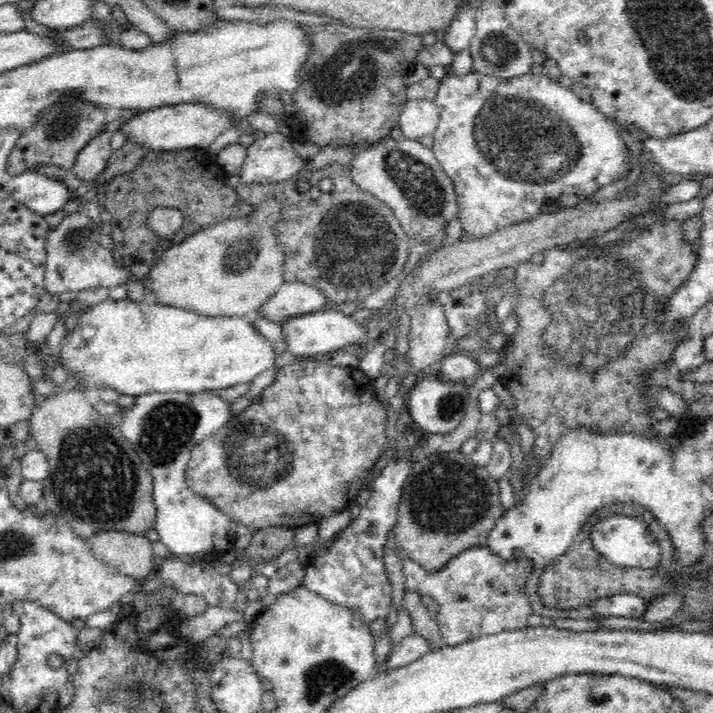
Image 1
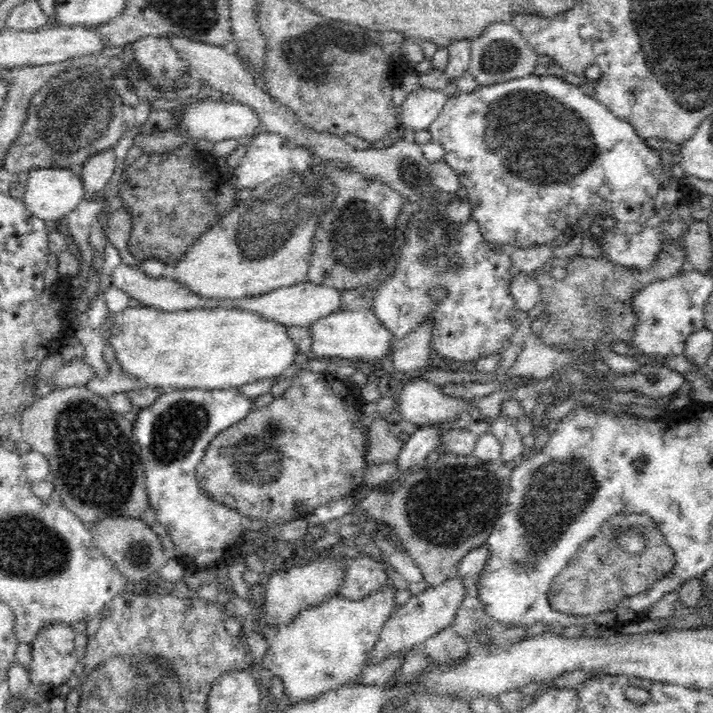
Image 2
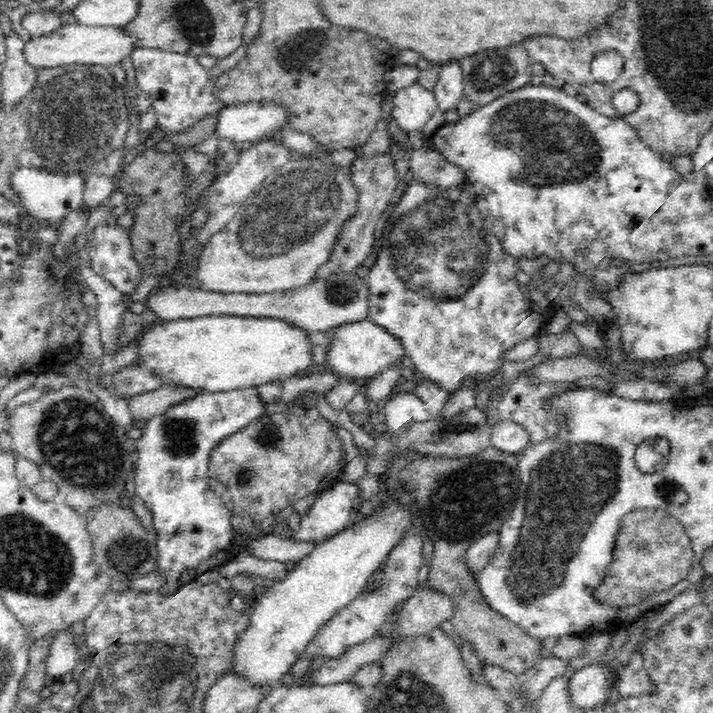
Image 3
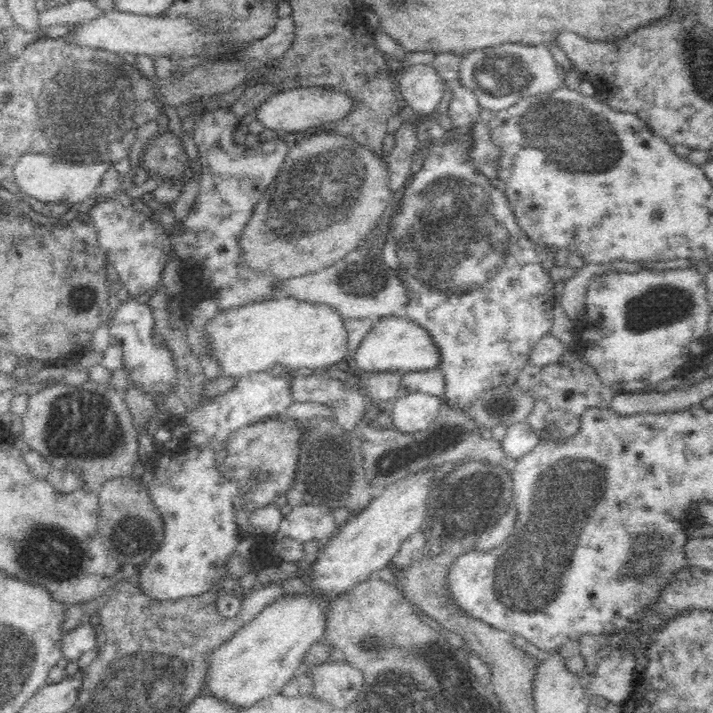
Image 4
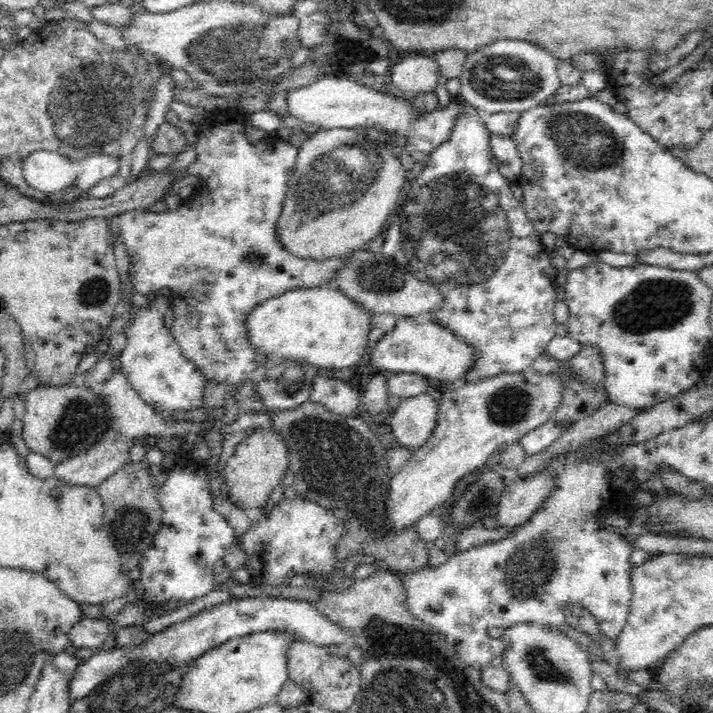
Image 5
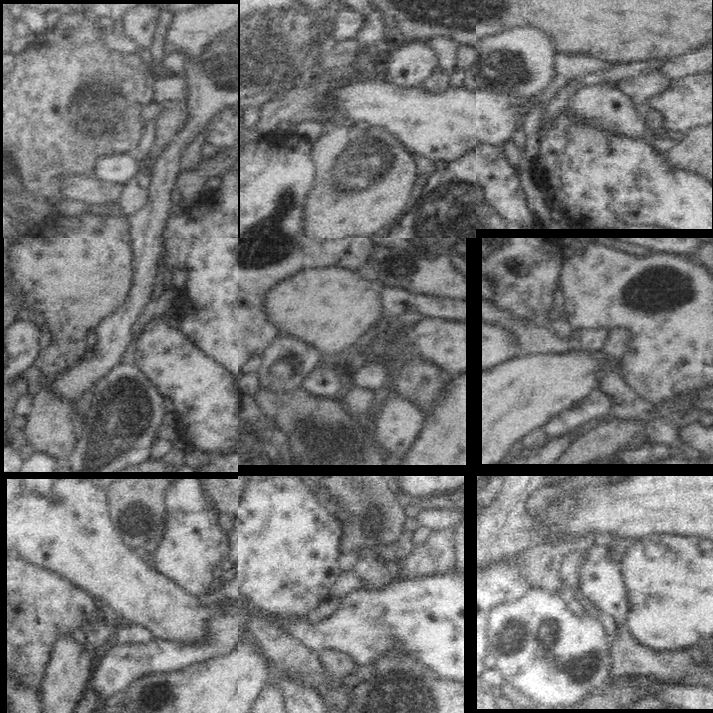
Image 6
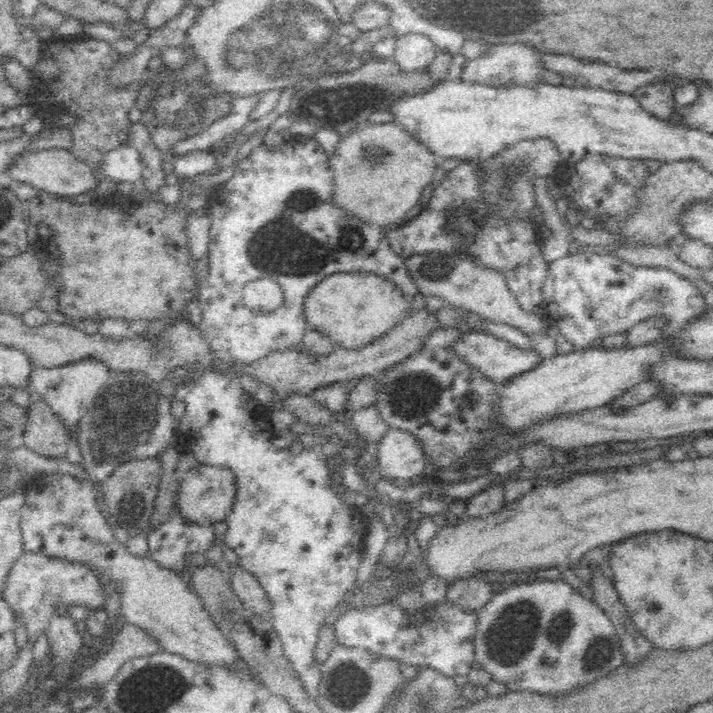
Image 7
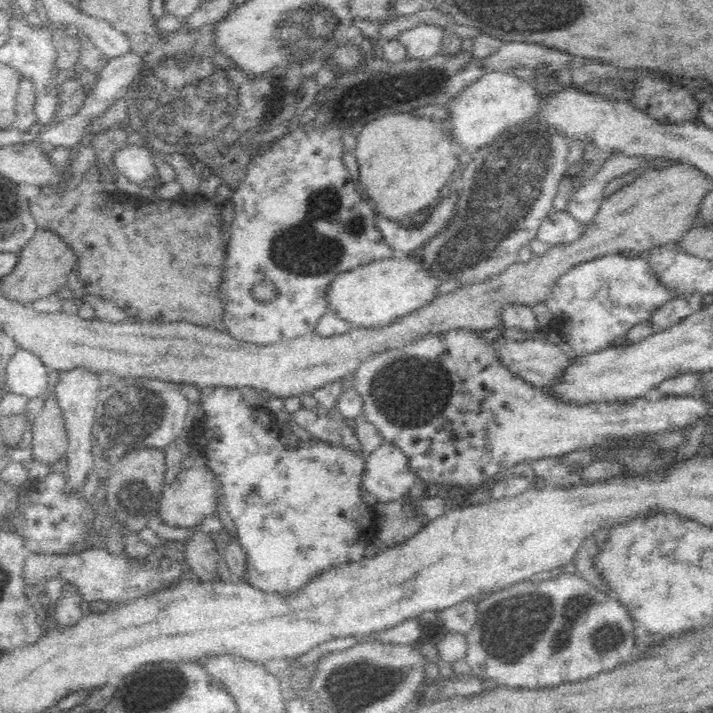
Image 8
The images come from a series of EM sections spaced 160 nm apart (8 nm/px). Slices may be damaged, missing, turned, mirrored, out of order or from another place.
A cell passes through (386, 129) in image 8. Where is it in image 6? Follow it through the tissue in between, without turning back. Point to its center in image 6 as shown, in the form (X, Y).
(364, 174)

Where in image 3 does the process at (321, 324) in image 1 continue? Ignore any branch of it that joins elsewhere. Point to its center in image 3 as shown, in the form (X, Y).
(362, 351)

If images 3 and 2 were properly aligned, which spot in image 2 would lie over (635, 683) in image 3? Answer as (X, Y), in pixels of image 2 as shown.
(626, 691)

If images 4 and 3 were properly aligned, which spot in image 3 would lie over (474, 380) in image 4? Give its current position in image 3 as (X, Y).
(483, 372)

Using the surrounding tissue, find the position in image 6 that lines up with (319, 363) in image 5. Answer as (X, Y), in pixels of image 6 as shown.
(309, 352)

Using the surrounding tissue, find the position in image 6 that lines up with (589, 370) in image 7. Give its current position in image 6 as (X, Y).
(596, 358)

